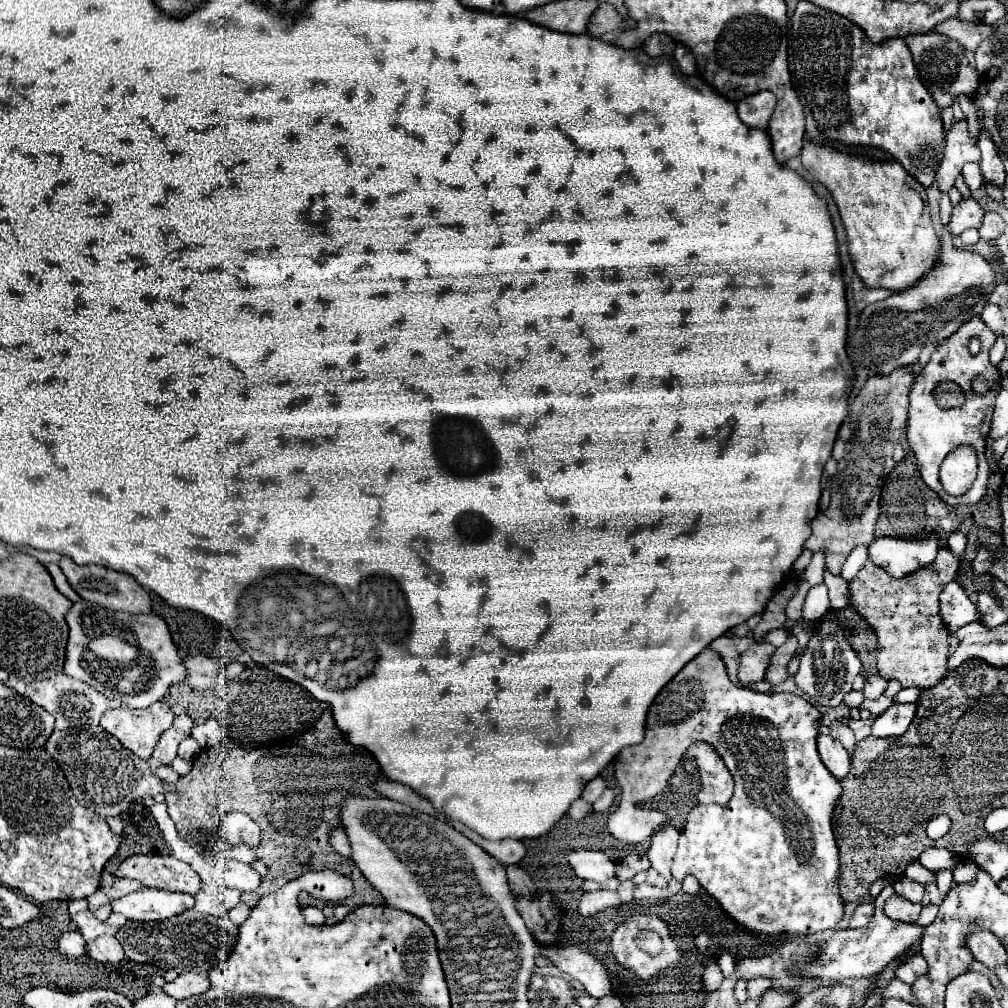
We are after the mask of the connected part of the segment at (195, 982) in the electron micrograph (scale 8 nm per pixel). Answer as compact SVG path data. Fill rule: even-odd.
M179 974L173 982L167 982L163 986L163 992L173 996L175 1000L187 1000L191 996L197 996L201 992L205 992L209 986L209 982L203 978L203 974Z

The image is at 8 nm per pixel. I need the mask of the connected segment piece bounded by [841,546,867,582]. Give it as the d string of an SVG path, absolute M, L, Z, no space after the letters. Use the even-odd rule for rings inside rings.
M857 546L857 550L853 550L849 554L849 558L845 560L843 564L843 570L841 570L841 576L849 582L853 580L853 576L863 568L863 564L867 562L867 546Z

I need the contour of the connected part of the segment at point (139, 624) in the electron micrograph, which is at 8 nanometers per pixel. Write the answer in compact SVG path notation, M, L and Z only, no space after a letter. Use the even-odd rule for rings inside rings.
M79 600L65 616L69 626L65 672L111 700L129 708L147 708L161 700L167 688L185 678L181 656L169 636L167 624L155 614L129 616Z

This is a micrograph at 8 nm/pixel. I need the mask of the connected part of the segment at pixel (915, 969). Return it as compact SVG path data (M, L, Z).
M919 952L913 954L913 958L907 958L907 962L903 962L897 970L895 970L895 976L907 984L913 984L921 974L927 972L927 964L925 960L921 958Z

